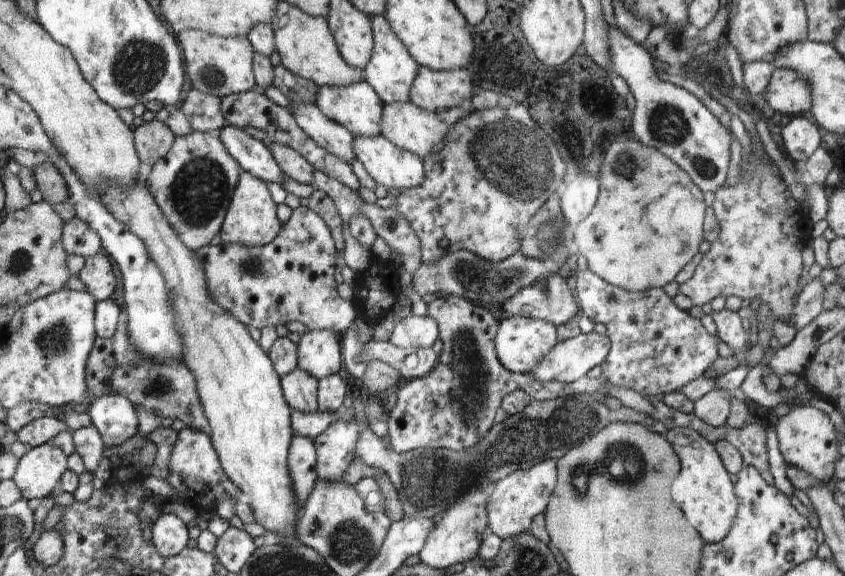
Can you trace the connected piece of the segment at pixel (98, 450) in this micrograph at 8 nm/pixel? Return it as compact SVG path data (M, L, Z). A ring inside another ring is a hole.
M91 425L73 431L72 438L75 451L82 457L86 471L93 474L105 449L101 434Z

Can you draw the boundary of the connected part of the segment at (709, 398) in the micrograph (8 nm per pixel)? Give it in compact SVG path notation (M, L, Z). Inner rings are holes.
M712 389L693 402L693 412L702 422L714 428L726 425L730 414L729 402L732 393L724 389Z

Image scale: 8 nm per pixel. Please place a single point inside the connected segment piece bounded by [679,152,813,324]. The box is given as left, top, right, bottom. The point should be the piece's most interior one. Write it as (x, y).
(758, 254)

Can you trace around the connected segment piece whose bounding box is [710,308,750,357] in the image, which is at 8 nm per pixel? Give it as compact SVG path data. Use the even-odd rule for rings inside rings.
M726 308L718 313L711 312L717 326L717 335L722 342L733 350L736 355L743 357L749 350L749 333L742 328L742 319L737 312Z

